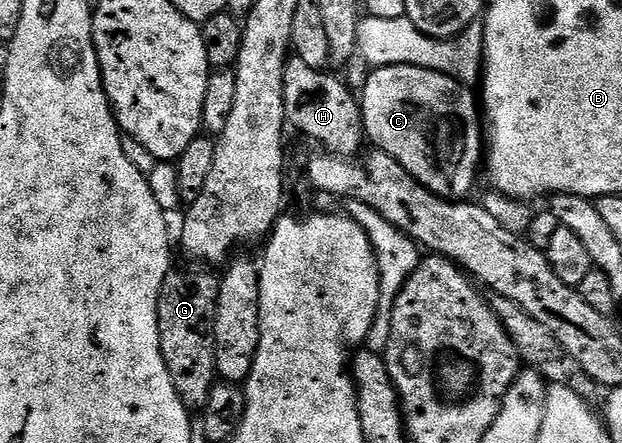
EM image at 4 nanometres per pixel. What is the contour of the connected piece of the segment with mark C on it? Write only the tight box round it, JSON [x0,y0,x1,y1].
[359,65,482,200]

